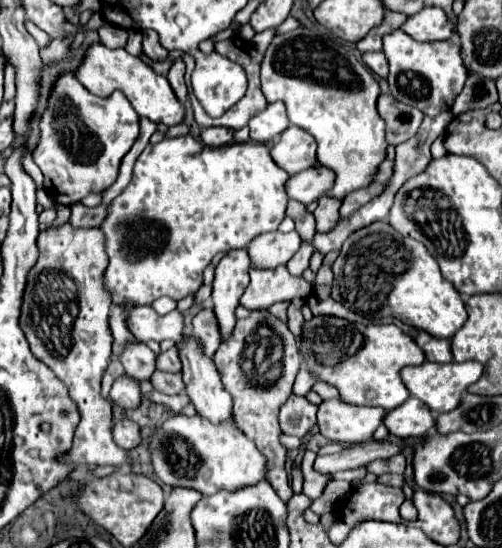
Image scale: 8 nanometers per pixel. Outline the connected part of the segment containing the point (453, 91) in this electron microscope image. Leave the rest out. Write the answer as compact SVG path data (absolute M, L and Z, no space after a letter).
M396 28L384 36L384 54L390 64L388 84L392 96L420 108L426 116L438 116L450 110L468 78L460 58L460 44L454 38L444 42L416 42L402 28Z

